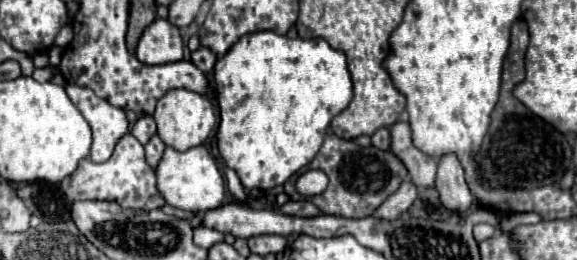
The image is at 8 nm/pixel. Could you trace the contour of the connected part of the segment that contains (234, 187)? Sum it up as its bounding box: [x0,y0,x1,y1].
[223,167,247,201]

